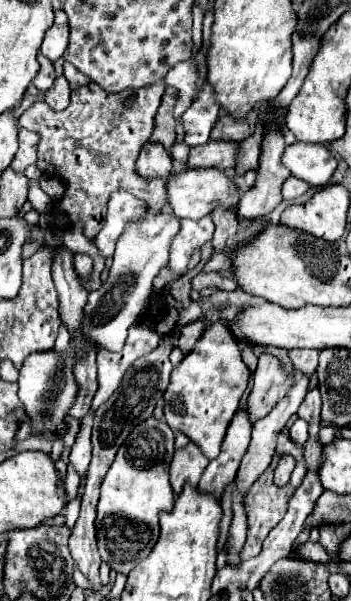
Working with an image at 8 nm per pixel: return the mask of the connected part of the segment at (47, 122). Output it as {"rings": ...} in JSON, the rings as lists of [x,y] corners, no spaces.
{"rings":[[[96,82],[72,92],[70,106],[62,112],[52,110],[44,100],[34,102],[22,112],[18,124],[40,134],[38,156],[46,170],[52,170],[66,184],[66,192],[58,202],[58,210],[66,214],[70,224],[82,222],[84,236],[94,238],[106,218],[106,202],[118,188],[128,190],[140,198],[148,210],[162,210],[166,204],[166,182],[162,178],[142,178],[136,172],[136,160],[142,144],[146,144],[154,130],[154,116],[160,108],[164,82],[150,88],[124,90],[120,94],[106,92]]]}

